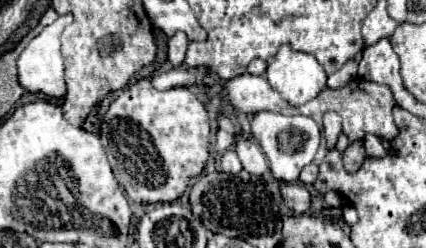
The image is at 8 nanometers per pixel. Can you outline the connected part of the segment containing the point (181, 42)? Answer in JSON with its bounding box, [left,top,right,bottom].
[168,32,188,68]

